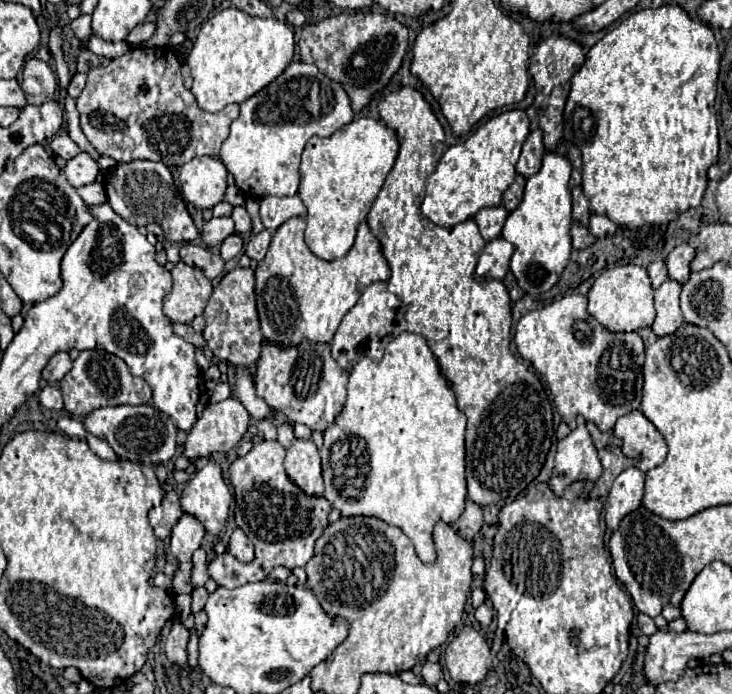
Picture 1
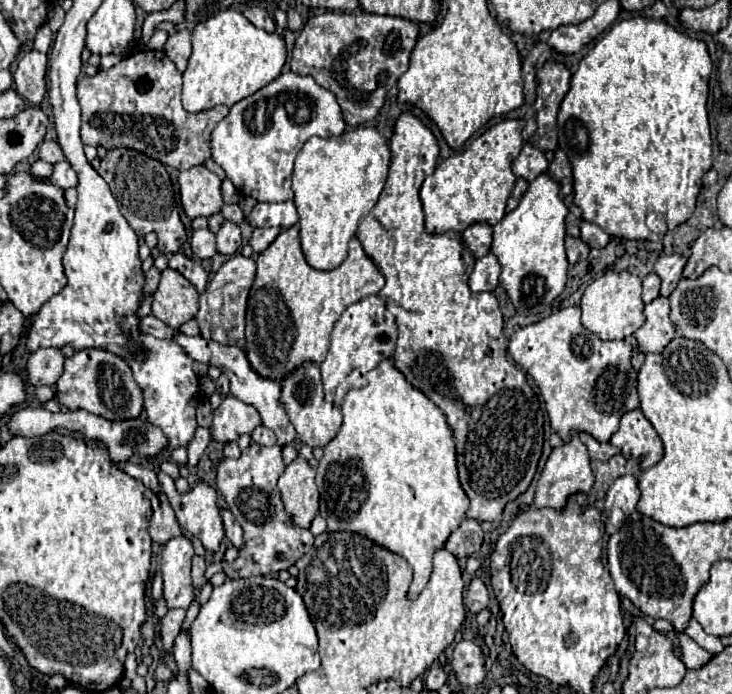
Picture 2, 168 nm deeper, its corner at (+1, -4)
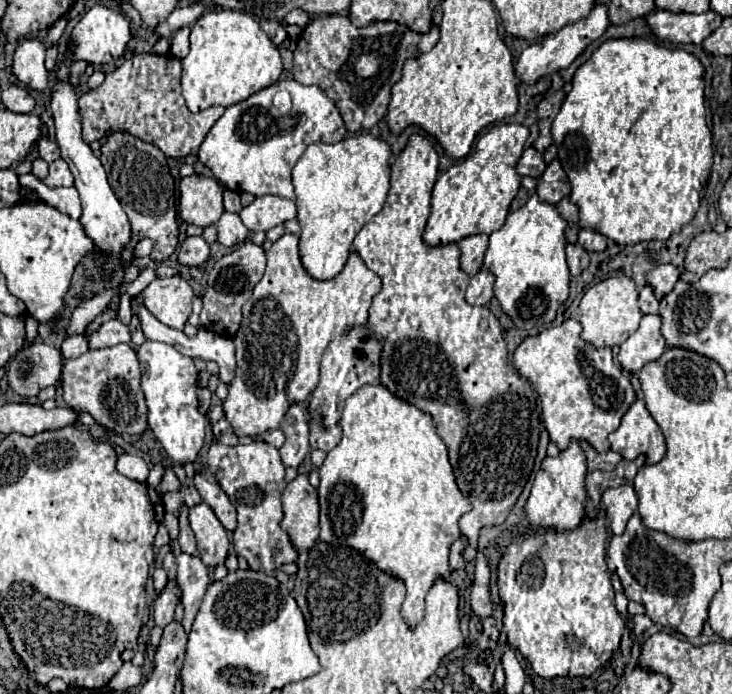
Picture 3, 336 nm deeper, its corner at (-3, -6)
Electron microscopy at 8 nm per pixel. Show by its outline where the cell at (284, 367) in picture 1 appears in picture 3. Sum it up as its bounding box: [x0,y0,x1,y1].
[308,420,342,452]

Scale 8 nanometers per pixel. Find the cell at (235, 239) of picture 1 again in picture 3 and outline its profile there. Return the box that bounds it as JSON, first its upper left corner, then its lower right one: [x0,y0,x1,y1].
[216,212,248,246]

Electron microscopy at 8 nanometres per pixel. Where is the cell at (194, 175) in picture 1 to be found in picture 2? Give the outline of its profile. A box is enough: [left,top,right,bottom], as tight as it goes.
[178,166,222,216]

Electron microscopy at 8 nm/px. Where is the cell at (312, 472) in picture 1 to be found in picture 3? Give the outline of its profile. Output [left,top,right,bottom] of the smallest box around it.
[282,474,320,552]

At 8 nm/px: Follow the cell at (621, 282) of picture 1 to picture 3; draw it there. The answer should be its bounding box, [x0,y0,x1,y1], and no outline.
[580,276,642,348]

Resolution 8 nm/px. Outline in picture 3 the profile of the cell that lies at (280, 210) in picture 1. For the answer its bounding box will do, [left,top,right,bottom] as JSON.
[240,196,296,232]

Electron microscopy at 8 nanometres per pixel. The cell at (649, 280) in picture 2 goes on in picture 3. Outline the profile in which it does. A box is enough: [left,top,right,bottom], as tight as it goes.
[638,286,658,314]

